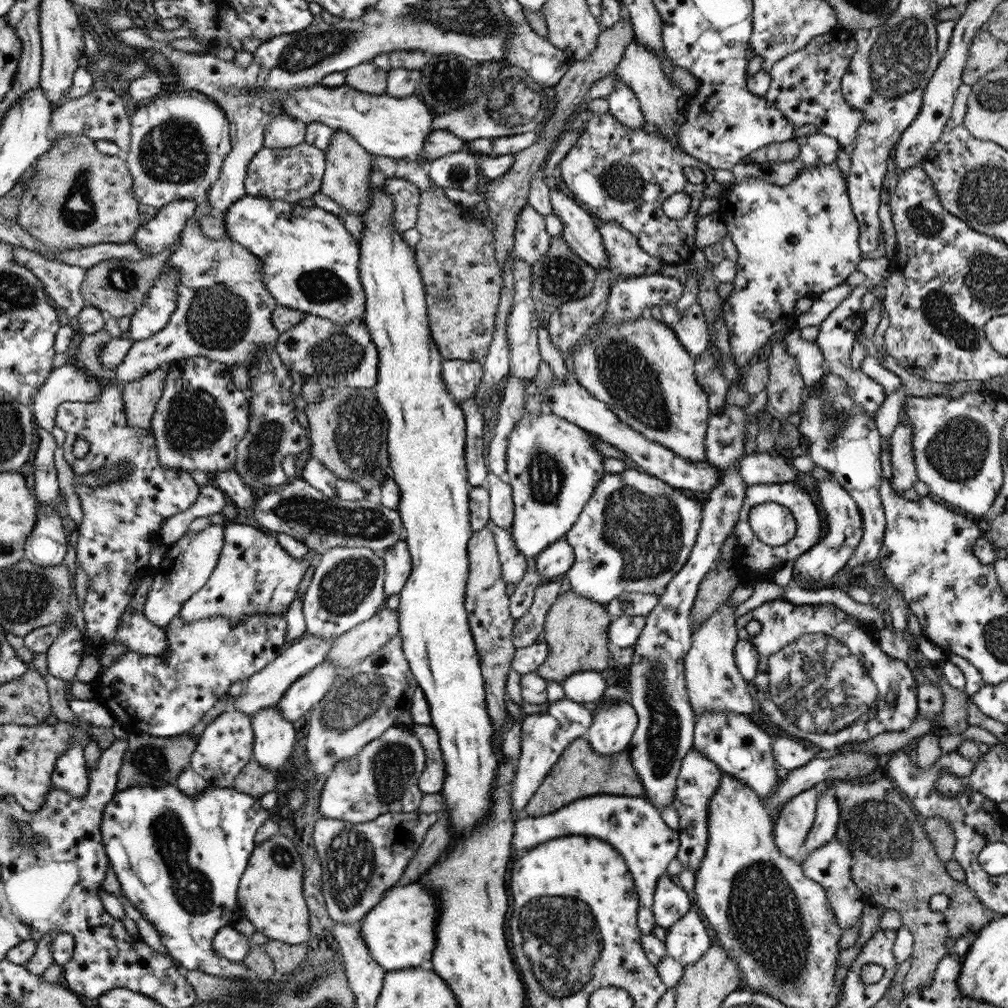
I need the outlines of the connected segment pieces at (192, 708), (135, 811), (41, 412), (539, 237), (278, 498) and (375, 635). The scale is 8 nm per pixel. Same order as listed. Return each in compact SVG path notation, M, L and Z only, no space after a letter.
M258 613L250 615L242 623L231 624L228 617L208 617L194 623L185 623L178 614L168 627L169 651L165 655L147 655L126 651L110 666L103 667L93 683L97 696L95 700L107 707L116 721L127 731L143 732L158 737L174 737L197 726L202 717L214 708L221 696L227 694L234 682L246 682L251 676L260 672L274 658L280 656L287 643L287 616Z
M168 783L164 787L130 787L127 790L117 791L115 798L108 804L103 812L101 822L101 839L105 845L105 851L109 857L109 864L112 866L119 883L121 884L121 892L132 903L134 908L138 910L146 921L154 926L155 930L162 939L162 945L168 949L170 957L174 957L182 967L186 970L198 970L202 973L210 974L224 979L242 979L245 978L246 968L238 965L238 963L228 960L221 954L218 954L213 944L216 938L216 932L221 928L228 926L228 922L234 918L234 914L238 912L238 900L236 900L236 892L238 892L241 876L245 872L245 868L249 866L249 858L254 847L257 846L256 834L263 826L266 819L275 814L262 807L260 798L250 796L249 793L240 792L237 788L232 787L210 787L207 786L204 791L196 796L188 796L174 783Z
M75 365L53 369L47 381L33 396L32 407L38 427L53 432L56 426L56 408L62 402L94 402L99 398L106 382L93 377Z
M524 204L515 227L514 252L517 260L530 266L544 256L551 245L551 237L546 231L546 218L531 204Z
M304 479L290 480L288 487L278 492L261 496L261 500L254 506L254 520L269 533L284 532L298 540L305 541L305 545L317 555L336 547L366 547L377 554L384 554L398 540L404 538L404 525L398 512L380 504L360 501L340 500L340 498L325 498L317 493L314 486L310 486Z
M388 607L378 610L372 619L357 624L335 639L324 661L346 668L362 662L399 634L398 611Z

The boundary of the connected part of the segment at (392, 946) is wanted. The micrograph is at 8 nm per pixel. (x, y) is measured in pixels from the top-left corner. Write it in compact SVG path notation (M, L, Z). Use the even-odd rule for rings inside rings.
M417 882L394 885L386 890L386 896L382 896L378 908L362 920L366 945L370 946L370 952L374 952L373 959L384 971L408 970L430 964L436 946L436 922L440 912L430 892L429 888Z

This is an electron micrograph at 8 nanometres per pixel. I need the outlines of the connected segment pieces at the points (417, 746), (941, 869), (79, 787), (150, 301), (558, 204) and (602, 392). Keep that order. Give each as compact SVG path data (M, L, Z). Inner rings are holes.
M392 726L329 774L321 790L319 813L322 817L360 824L386 813L414 812L423 797L418 781L425 762L425 750L412 730Z
M881 776L880 779L865 784L855 780L838 781L832 791L840 807L840 820L835 836L852 853L854 862L851 879L862 892L863 903L868 908L878 904L886 909L898 910L902 926L908 927L913 937L911 966L904 980L904 992L907 995L926 986L930 988L930 981L934 978L941 957L949 955L946 940L978 934L982 927L992 921L994 912L979 901L975 892L971 891L966 883L956 881L948 875L946 864L940 860L933 844L927 839L925 830L922 829L919 812L888 776ZM934 894L946 894L949 897L950 902L944 912L932 912L930 909L929 900Z
M78 739L58 758L52 779L54 787L67 790L76 798L87 795L87 766L84 760L83 744Z
M164 268L157 282L149 290L149 296L131 316L127 336L137 341L149 339L158 334L166 326L170 315L177 310L177 276L175 268Z
M551 184L553 213L562 221L562 237L584 262L601 272L609 264L599 224L560 184Z
M647 315L638 320L631 320L624 324L611 324L611 326L605 326L602 323L598 329L593 328L584 341L573 348L571 353L574 360L574 375L580 386L583 386L596 400L601 400L608 405L608 408L614 412L614 414L626 424L628 428L634 429L634 432L638 432L646 440L654 442L672 450L672 453L676 453L677 456L682 457L688 461L706 460L706 452L704 446L704 440L707 434L707 418L710 415L709 412L709 398L705 394L705 389L699 383L698 377L694 375L694 363L696 359L678 342L676 333L664 322L657 321L653 317Z

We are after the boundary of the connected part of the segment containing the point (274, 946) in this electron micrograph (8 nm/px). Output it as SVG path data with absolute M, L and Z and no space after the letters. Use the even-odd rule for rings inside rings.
M270 939L263 947L273 960L277 976L302 967L308 953L306 943L290 945Z

